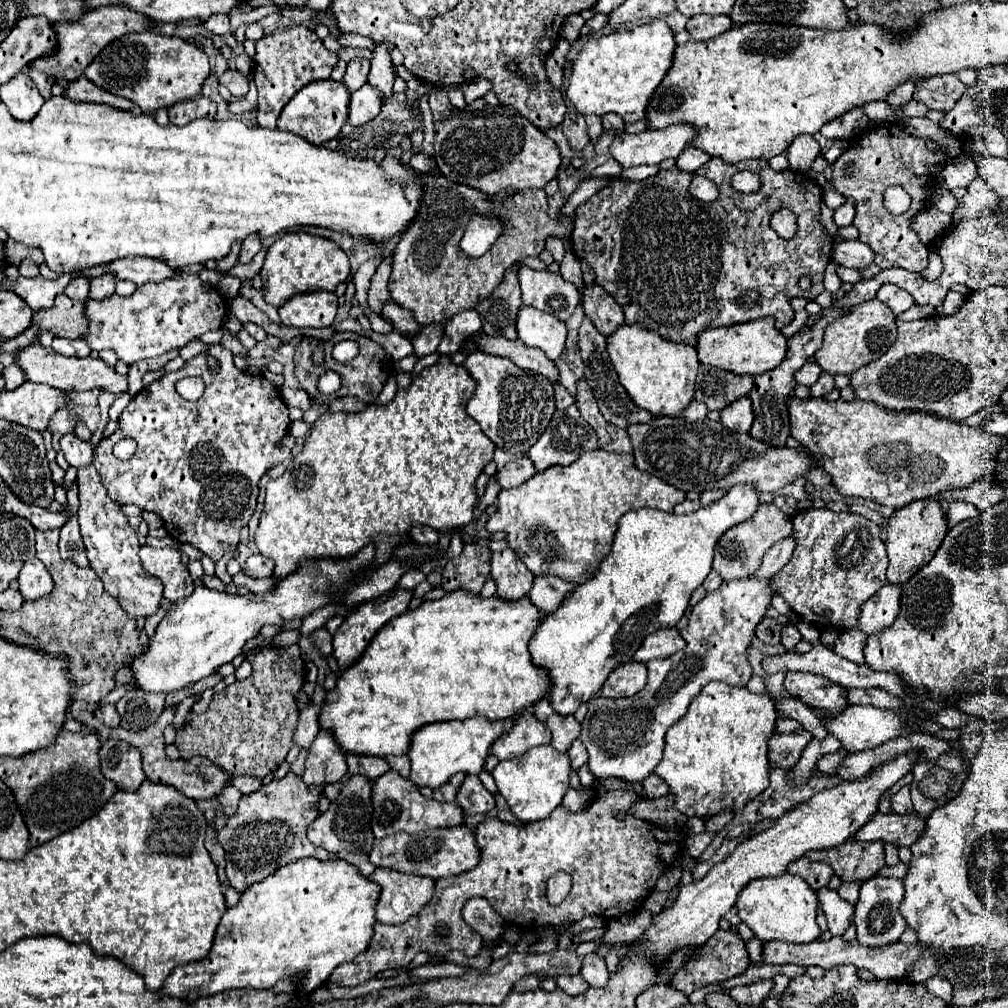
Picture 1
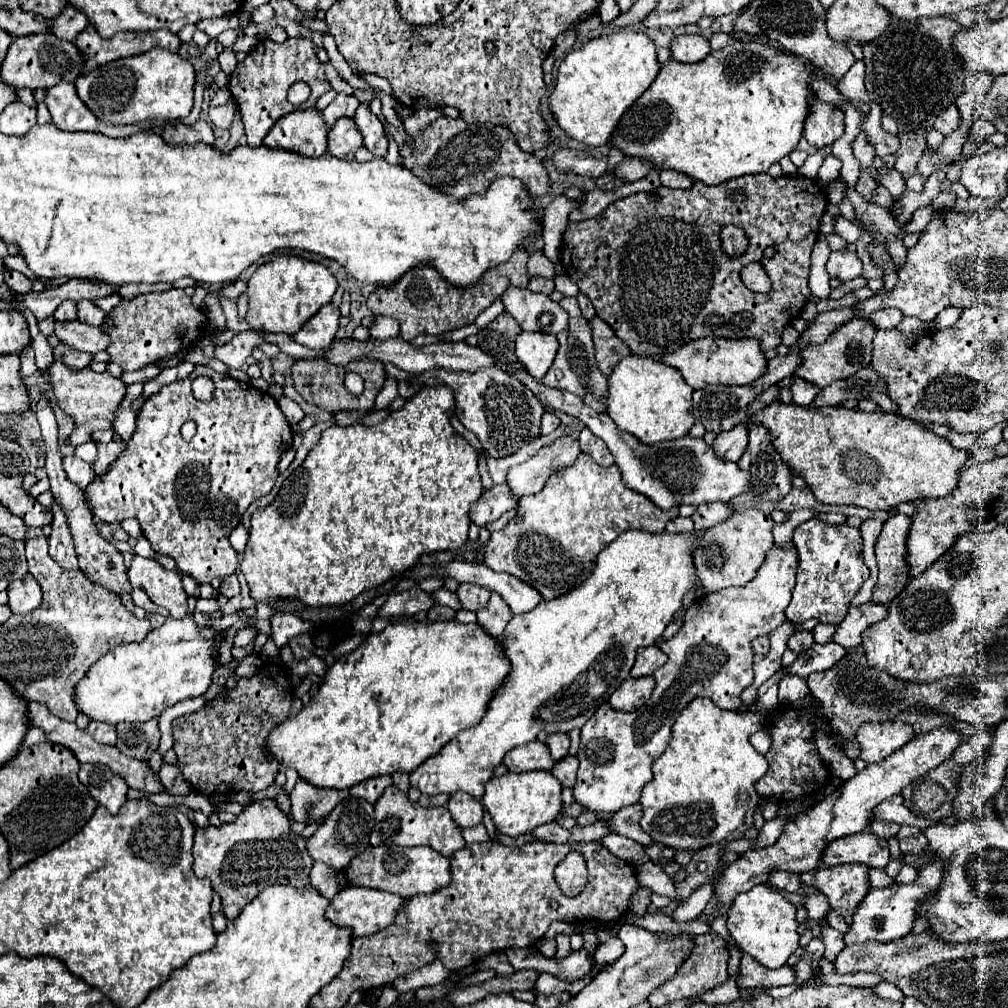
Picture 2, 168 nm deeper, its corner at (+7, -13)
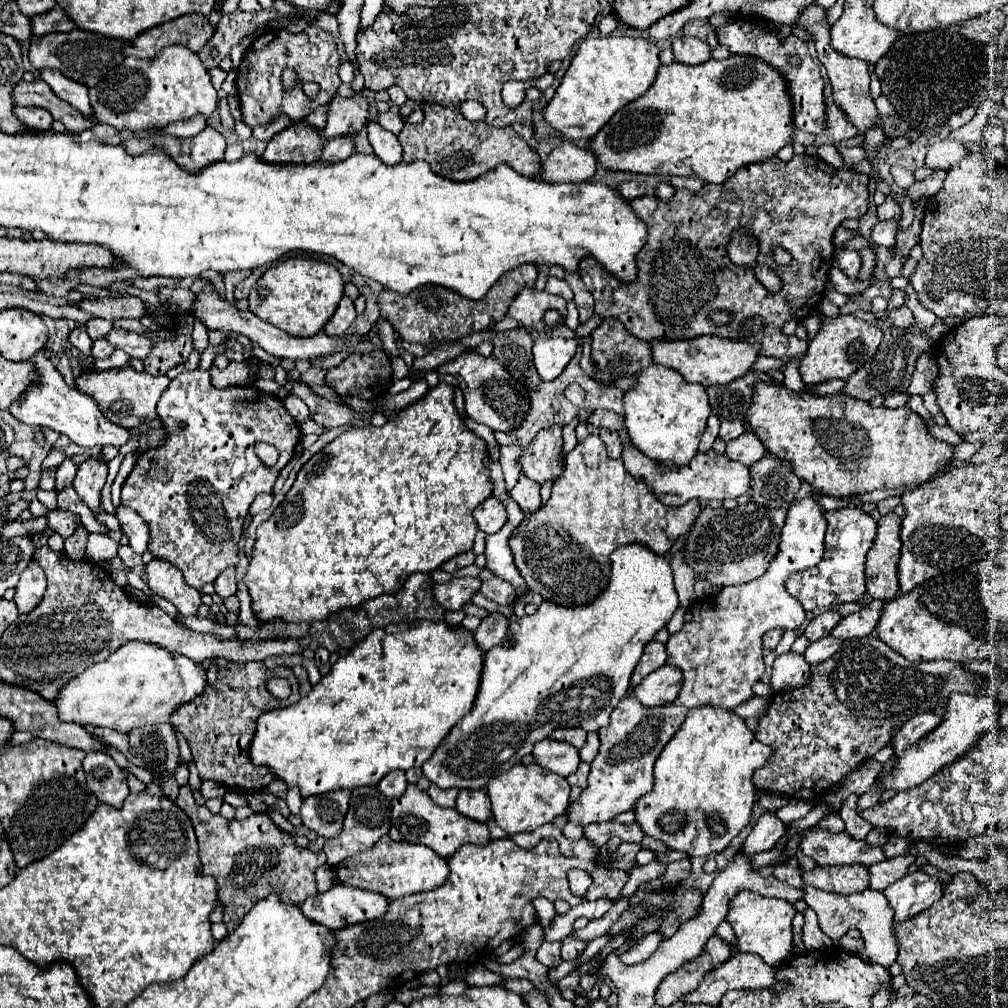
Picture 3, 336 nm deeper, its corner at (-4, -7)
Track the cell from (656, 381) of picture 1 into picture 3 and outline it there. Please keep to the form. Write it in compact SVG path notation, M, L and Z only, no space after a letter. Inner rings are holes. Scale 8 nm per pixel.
M651 364L645 372L637 374L637 384L625 394L625 424L631 436L631 442L651 460L655 460L661 466L667 468L681 468L683 464L687 464L687 460L691 460L697 454L701 436L705 432L707 426L707 418L709 418L709 400L707 400L707 392L703 386L695 386L683 380L683 376L671 368L665 366L655 366Z

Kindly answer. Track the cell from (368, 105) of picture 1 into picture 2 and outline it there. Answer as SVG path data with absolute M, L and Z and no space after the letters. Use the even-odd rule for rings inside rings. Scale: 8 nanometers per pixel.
M340 118L328 134L328 154L336 158L352 158L352 154L362 146L360 130L356 130L354 118Z

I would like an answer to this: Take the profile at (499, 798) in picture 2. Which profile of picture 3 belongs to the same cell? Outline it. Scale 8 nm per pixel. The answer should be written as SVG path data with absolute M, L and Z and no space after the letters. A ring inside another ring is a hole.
M515 764L511 770L501 772L489 780L487 794L495 824L509 836L517 832L533 832L535 828L549 824L555 816L565 814L569 806L569 782L559 774L547 772L539 764Z

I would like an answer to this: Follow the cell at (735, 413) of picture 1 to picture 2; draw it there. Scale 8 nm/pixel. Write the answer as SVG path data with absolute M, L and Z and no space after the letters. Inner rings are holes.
M738 424L732 430L728 430L724 434L718 434L712 448L718 456L722 456L726 460L732 460L732 462L738 462L738 458L746 450L746 444L748 444L746 424Z

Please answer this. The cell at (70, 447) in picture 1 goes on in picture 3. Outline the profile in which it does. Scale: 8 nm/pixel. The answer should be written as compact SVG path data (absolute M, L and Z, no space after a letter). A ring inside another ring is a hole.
M87 460L79 466L79 472L73 480L73 486L79 498L91 508L99 510L99 494L107 478L107 464L99 460Z

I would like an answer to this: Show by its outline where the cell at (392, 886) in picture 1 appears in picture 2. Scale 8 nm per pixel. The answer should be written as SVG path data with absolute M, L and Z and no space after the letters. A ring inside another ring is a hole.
M346 886L334 896L334 900L326 912L326 918L330 918L338 926L350 926L354 930L354 936L368 936L368 934L376 934L376 932L388 928L394 922L400 906L404 902L406 902L406 898L382 892L382 890Z

